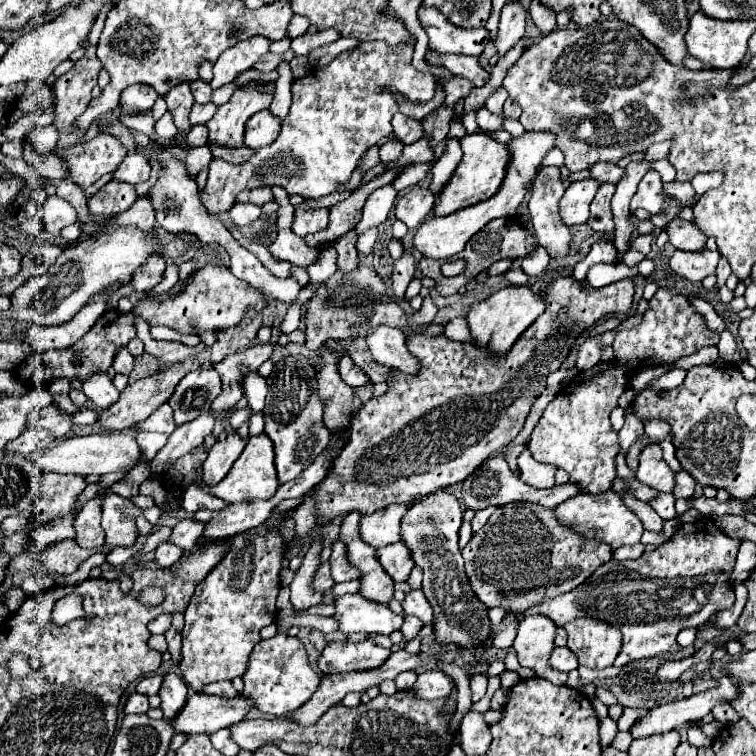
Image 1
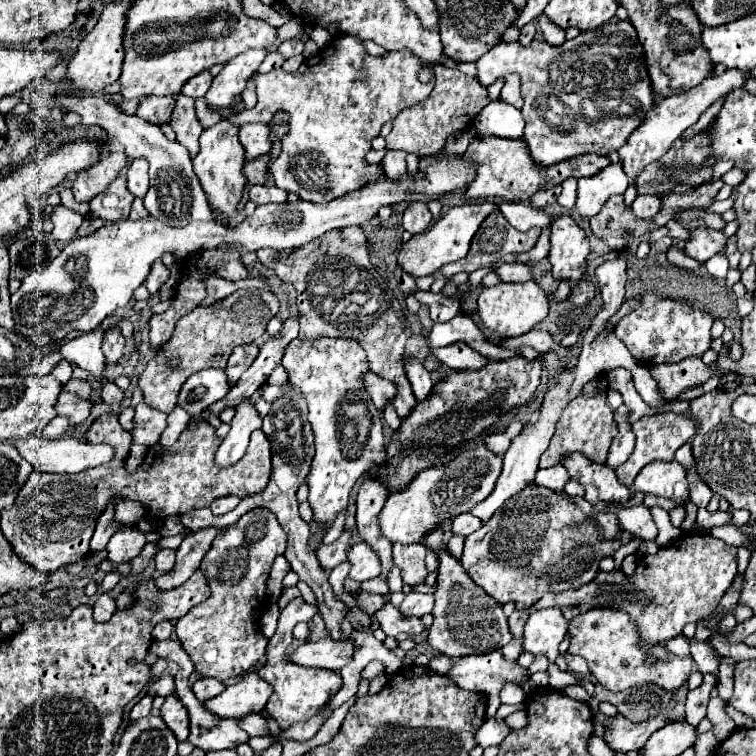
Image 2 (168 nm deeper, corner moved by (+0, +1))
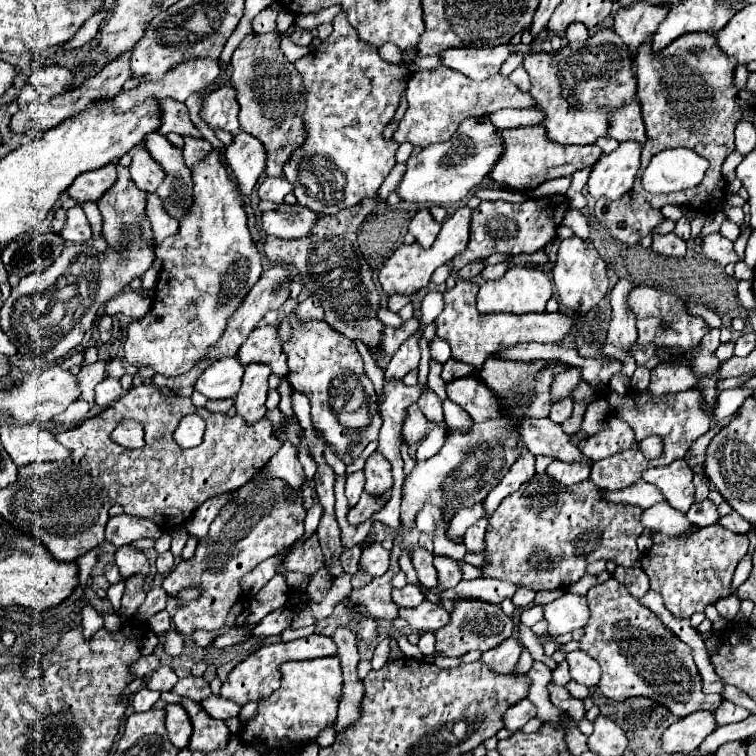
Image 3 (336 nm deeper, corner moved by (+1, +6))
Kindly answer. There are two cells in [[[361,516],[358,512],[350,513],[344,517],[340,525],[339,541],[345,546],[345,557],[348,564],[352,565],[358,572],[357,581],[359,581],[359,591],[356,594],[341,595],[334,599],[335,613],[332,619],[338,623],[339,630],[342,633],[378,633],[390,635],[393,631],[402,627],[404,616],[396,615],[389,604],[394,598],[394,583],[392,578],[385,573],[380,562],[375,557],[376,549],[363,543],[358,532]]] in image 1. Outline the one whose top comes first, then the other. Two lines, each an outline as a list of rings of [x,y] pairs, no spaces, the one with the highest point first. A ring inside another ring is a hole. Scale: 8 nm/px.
[[[358,512],[344,517],[340,525],[339,541],[344,543],[348,564],[358,572],[357,581],[360,586],[357,593],[365,600],[389,606],[394,598],[395,581],[380,566],[375,557],[377,550],[360,539],[358,532],[360,519]]]
[[[360,594],[341,595],[334,599],[335,613],[332,619],[338,623],[339,630],[342,633],[378,633],[390,635],[393,631],[402,627],[404,616],[396,615],[390,606],[373,603],[372,600],[365,600]]]

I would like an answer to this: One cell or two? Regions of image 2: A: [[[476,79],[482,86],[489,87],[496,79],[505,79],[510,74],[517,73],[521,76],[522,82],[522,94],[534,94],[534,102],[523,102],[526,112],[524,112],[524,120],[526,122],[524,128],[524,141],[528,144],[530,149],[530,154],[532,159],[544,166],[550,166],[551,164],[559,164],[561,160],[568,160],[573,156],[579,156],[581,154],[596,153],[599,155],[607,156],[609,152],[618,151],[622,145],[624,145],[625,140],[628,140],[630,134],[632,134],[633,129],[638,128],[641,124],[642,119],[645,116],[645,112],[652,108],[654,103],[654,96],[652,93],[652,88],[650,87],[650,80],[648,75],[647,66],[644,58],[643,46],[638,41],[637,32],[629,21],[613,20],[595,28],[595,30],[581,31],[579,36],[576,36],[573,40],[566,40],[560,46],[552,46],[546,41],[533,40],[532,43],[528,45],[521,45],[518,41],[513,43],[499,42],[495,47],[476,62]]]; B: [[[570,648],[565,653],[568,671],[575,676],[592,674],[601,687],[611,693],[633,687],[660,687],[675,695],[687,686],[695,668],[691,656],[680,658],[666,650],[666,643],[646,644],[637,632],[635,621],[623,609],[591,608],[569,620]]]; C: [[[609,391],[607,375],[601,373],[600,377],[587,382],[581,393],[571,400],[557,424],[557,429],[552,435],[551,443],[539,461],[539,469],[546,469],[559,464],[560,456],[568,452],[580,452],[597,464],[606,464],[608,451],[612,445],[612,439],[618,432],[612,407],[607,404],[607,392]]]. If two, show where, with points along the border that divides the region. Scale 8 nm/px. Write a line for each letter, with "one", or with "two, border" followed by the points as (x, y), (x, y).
A: one
B: two, border (567, 653), (579, 654), (586, 661), (590, 673)
C: one

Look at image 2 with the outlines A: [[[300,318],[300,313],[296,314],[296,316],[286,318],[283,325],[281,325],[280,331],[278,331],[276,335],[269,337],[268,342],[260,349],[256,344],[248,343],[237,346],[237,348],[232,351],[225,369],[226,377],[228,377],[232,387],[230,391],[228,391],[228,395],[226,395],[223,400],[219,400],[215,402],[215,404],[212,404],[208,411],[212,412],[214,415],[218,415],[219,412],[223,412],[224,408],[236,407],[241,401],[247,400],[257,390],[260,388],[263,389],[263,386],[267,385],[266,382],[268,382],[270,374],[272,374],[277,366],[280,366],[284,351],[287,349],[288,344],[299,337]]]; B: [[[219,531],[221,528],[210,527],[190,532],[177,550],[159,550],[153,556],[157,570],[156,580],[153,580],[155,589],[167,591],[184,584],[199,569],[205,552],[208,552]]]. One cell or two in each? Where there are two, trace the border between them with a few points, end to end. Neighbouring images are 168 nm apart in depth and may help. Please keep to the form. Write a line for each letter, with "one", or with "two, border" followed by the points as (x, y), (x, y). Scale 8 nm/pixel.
A: two, border (259, 349), (251, 366), (232, 384)
B: two, border (176, 550), (175, 560), (171, 569), (157, 574)

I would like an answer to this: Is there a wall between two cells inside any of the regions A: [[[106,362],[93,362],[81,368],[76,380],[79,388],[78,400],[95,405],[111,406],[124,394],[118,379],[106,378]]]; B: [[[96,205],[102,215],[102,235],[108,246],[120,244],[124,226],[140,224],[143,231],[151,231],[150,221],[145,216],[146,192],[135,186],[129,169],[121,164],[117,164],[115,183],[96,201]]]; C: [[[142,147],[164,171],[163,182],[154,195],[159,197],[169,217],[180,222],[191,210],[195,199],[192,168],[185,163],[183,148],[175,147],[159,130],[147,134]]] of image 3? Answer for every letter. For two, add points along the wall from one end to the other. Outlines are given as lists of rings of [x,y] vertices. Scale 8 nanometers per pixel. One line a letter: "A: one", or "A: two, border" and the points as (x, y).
A: two, border (105, 378), (95, 387), (94, 402), (96, 404)
B: one
C: one

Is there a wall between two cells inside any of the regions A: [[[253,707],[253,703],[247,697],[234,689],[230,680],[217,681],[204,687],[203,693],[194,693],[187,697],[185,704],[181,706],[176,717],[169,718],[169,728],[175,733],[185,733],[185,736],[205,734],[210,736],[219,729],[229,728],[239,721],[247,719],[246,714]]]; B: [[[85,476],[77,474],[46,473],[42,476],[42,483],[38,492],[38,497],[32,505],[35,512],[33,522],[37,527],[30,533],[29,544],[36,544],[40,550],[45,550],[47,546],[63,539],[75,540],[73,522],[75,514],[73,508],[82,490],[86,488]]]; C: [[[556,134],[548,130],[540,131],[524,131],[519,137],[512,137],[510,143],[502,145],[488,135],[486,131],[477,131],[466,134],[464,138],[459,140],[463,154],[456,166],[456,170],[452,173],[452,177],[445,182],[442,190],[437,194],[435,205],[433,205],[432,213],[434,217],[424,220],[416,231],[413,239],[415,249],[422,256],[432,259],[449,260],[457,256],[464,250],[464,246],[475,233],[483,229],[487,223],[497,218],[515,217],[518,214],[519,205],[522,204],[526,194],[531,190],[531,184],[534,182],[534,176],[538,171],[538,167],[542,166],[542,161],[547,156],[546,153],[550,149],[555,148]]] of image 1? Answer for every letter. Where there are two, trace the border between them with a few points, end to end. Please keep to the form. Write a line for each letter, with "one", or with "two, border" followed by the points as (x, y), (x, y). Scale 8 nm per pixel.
A: two, border (203, 693), (226, 698), (240, 696)
B: one
C: two, border (506, 145), (508, 155), (504, 176), (493, 194), (449, 214), (434, 216)

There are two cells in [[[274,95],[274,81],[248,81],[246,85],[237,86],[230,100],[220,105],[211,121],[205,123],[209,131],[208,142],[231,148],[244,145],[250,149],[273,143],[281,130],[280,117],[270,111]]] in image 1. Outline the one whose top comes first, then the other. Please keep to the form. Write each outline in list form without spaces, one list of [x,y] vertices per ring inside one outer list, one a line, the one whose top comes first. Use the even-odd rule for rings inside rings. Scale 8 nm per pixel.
[[[248,81],[246,85],[237,86],[230,100],[225,105],[220,105],[211,121],[205,123],[209,131],[208,142],[231,148],[242,146],[248,120],[252,115],[258,113],[258,110],[270,108],[274,95],[274,81]]]
[[[270,108],[258,110],[245,126],[243,145],[250,149],[258,149],[273,143],[281,130],[280,117],[274,115]]]

